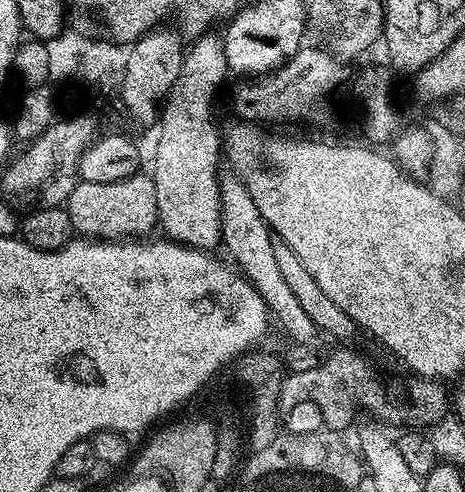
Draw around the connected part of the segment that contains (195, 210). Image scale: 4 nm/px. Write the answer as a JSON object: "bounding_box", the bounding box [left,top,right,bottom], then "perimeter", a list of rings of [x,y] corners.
{"bounding_box":[148,31,228,251],"perimeter":[[[211,31],[203,33],[201,37],[193,42],[194,45],[185,50],[182,66],[180,67],[180,75],[176,79],[176,83],[172,83],[170,94],[160,106],[158,120],[156,122],[156,130],[158,129],[158,142],[154,145],[154,166],[148,169],[150,178],[154,181],[154,190],[156,191],[156,207],[158,208],[158,225],[163,229],[165,236],[171,241],[177,241],[184,245],[189,245],[191,249],[200,249],[203,251],[214,251],[219,248],[222,240],[221,235],[221,191],[219,189],[220,170],[218,171],[218,157],[220,161],[220,133],[214,130],[214,117],[210,114],[210,104],[214,101],[214,92],[222,85],[222,80],[228,76],[226,68],[226,56],[224,55],[224,47],[222,46],[221,36],[217,32]]]}

